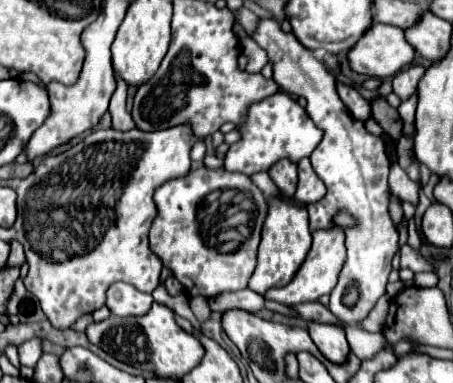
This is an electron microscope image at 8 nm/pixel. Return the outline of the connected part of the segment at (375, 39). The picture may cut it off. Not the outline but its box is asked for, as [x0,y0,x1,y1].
[348,24,416,78]

